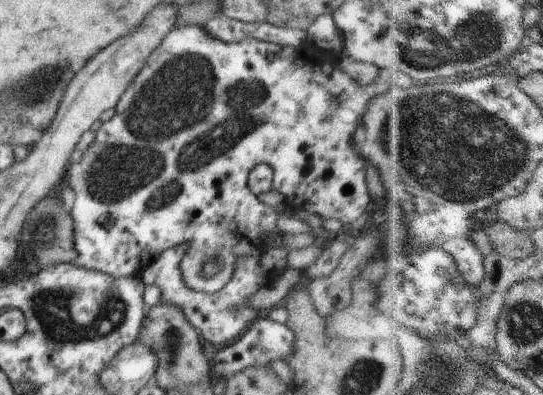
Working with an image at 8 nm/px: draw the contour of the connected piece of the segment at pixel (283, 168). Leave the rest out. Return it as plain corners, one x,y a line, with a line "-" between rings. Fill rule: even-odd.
202,25
172,27
162,39
160,46
150,53
140,72
118,100
114,116
103,122
99,130
95,132
95,139
89,144
83,158
78,163
70,163
67,168
64,181
67,181
70,188
74,190
74,204
70,216
73,220
73,243
76,244
77,258
72,264
105,272
115,277
123,277
132,275
139,271
139,267
150,264
165,250
187,245
186,253
181,260
181,271
185,283
191,289
203,293
218,292
230,280
239,256
260,253
261,251
256,246
260,244
266,246
268,234
280,233
276,229
276,218
279,212
260,202
257,195
247,186
250,171
260,163
268,163
274,169
274,188
284,194
288,199
288,205
294,210
306,208
319,213
324,219
340,220
342,224
351,223
358,225
360,229
370,220
374,204
367,187
367,164
359,154
354,152
350,140
354,134
354,128
359,125
367,102
375,95
391,91
399,83
399,79
394,78
388,71
380,70
377,78
370,84
361,85
345,73
337,62
337,54
326,53
307,43
291,47
265,42
254,37
244,37
241,41
223,41
210,36
-
211,261
219,261
224,265
219,268
217,280
205,277
204,273
198,273
200,262
206,265

